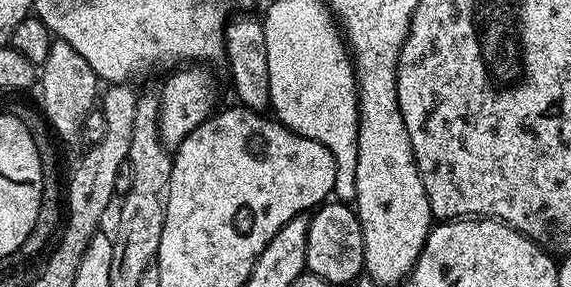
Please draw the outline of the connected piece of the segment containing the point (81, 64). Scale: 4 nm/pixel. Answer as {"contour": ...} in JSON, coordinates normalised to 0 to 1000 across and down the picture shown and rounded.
{"contour":[[[95,132],[89,185],[82,213],[68,233],[68,307],[72,303],[70,383],[102,488],[116,484],[121,498],[142,498],[149,449],[149,411],[165,387],[173,359],[173,279],[159,226],[145,213],[142,188],[117,143]]]}

